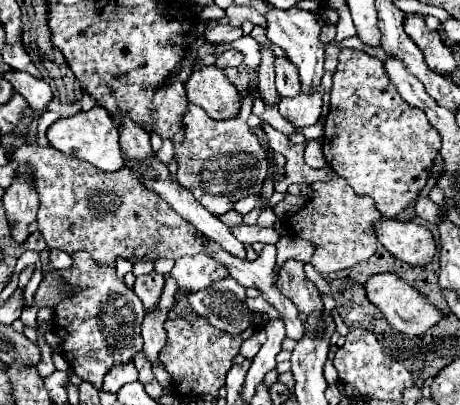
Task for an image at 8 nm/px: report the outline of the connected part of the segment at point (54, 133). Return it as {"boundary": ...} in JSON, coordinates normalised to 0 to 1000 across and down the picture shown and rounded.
{"boundary":[[[204,262],[191,277],[170,277],[161,286],[130,291],[126,301],[117,301],[104,316],[100,336],[109,346],[109,360],[117,360],[122,370],[143,375],[143,380],[161,380],[165,390],[174,390],[183,400],[196,400],[200,410],[209,410],[226,425],[252,425],[252,420],[270,415],[270,405],[274,405],[270,385],[265,385],[265,370],[261,370],[261,356],[257,356],[252,306],[239,291],[235,272],[222,267],[222,262]]]}

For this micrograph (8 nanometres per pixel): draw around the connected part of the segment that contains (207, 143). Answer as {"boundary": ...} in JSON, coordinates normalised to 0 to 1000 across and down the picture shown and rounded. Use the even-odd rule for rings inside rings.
{"boundary":[[[530,232],[522,252],[522,277],[504,296],[461,296],[435,262],[422,257],[409,257],[409,272],[400,281],[404,341],[383,365],[383,440],[465,533],[504,519],[504,509],[530,484],[565,479],[570,449],[583,430],[578,375],[535,306],[535,291],[543,286],[557,242],[565,242],[565,232]]]}

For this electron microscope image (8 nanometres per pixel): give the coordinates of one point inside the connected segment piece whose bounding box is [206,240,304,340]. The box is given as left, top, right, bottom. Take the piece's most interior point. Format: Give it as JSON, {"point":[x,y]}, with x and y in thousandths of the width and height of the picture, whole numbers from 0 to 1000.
{"point":[563,677]}

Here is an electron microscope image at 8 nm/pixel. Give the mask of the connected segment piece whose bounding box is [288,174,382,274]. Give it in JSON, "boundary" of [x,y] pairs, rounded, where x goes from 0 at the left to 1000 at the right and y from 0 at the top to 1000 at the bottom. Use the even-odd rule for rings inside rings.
{"boundary":[[[722,430],[709,459],[696,459],[687,484],[639,533],[626,533],[626,558],[639,583],[674,593],[687,602],[687,622],[678,632],[678,657],[696,677],[765,662],[770,652],[800,642],[817,612],[822,593],[813,583],[813,543],[830,538],[809,499],[809,489],[791,489],[770,479],[757,449],[743,435]]]}

